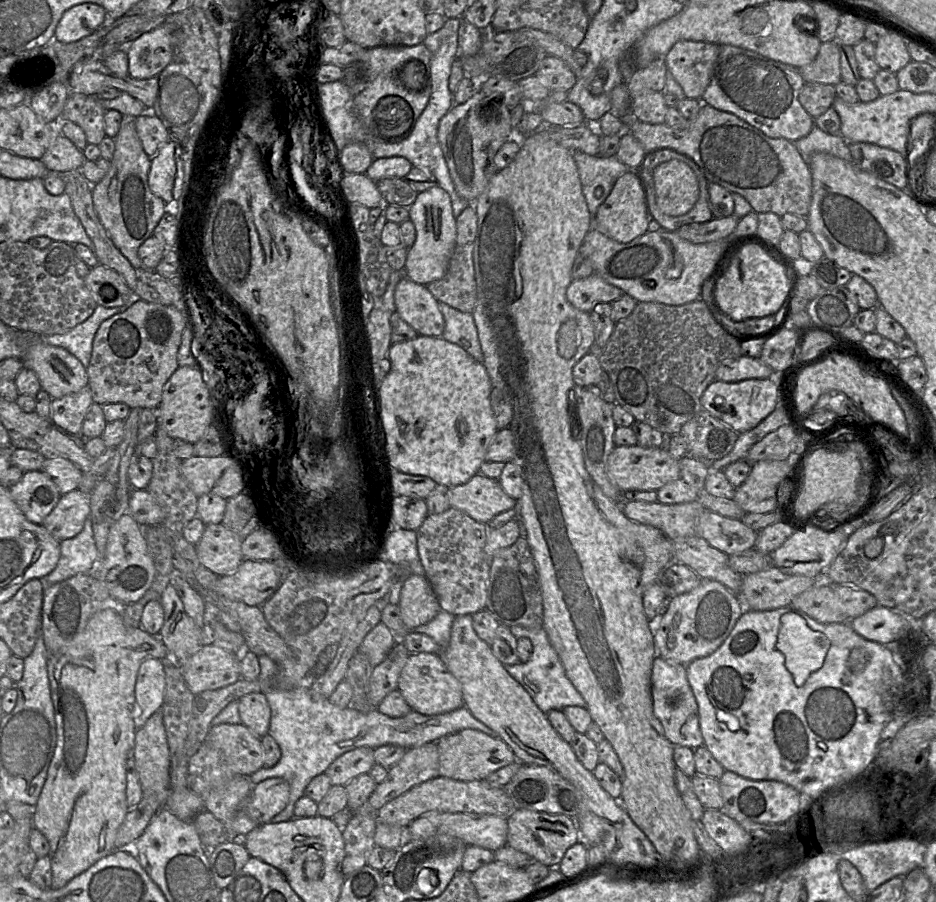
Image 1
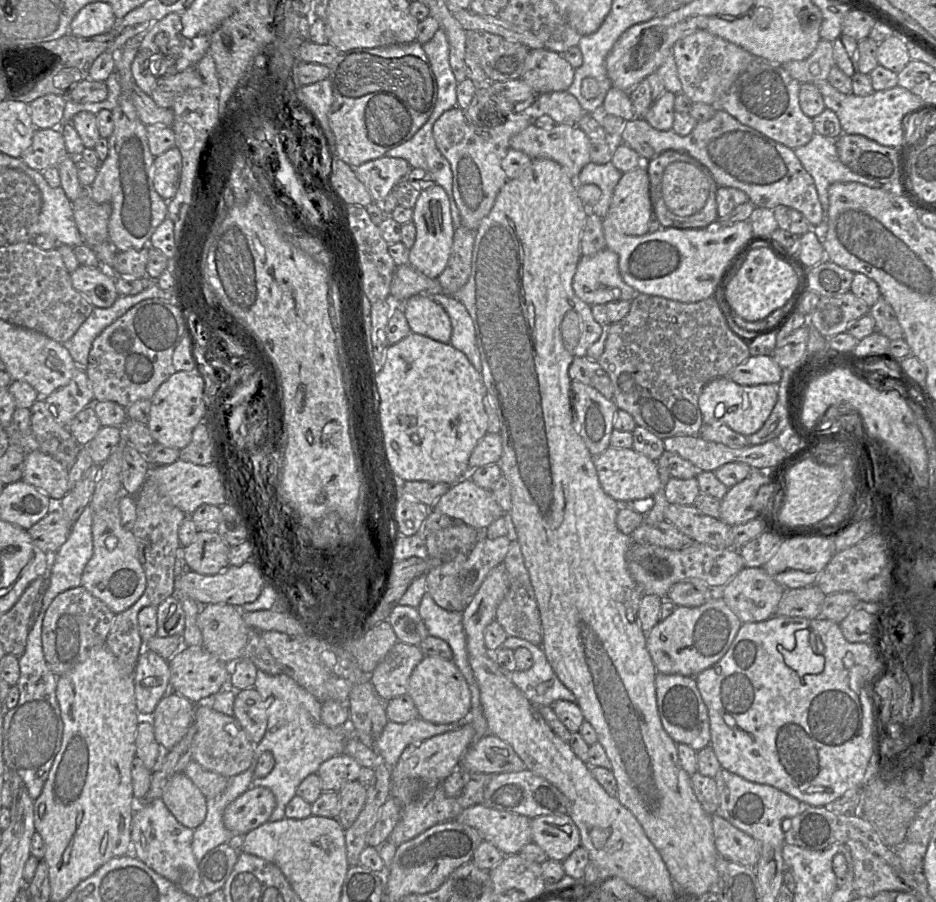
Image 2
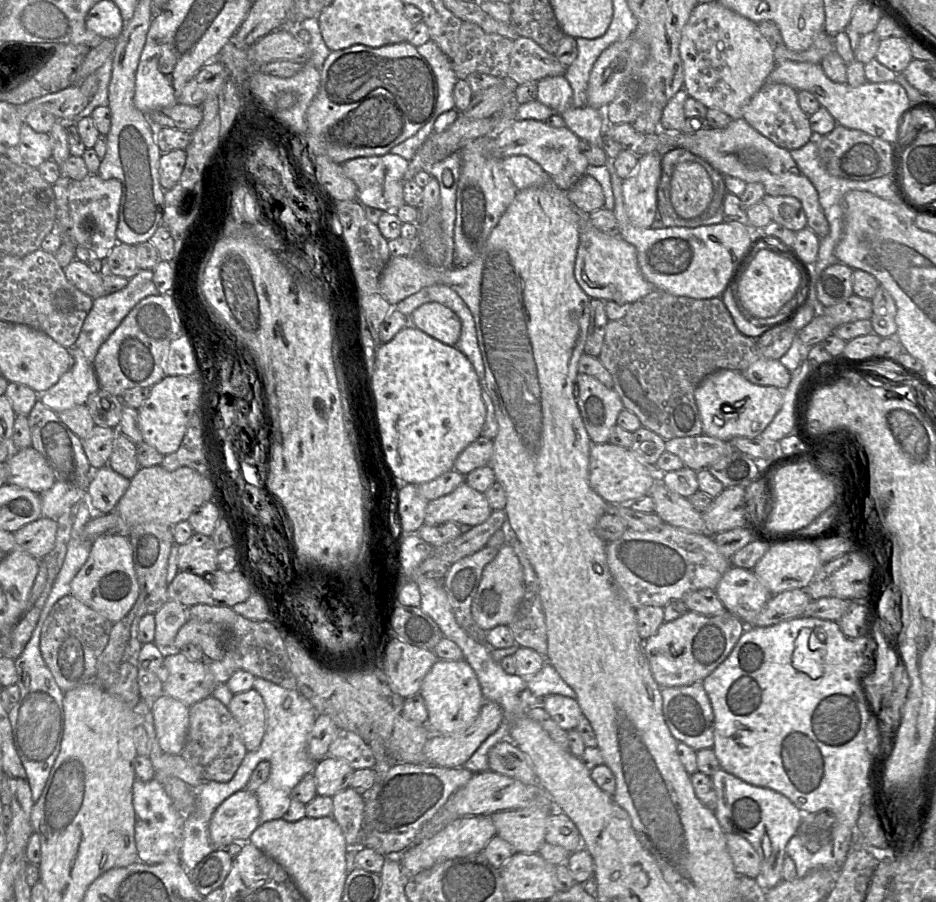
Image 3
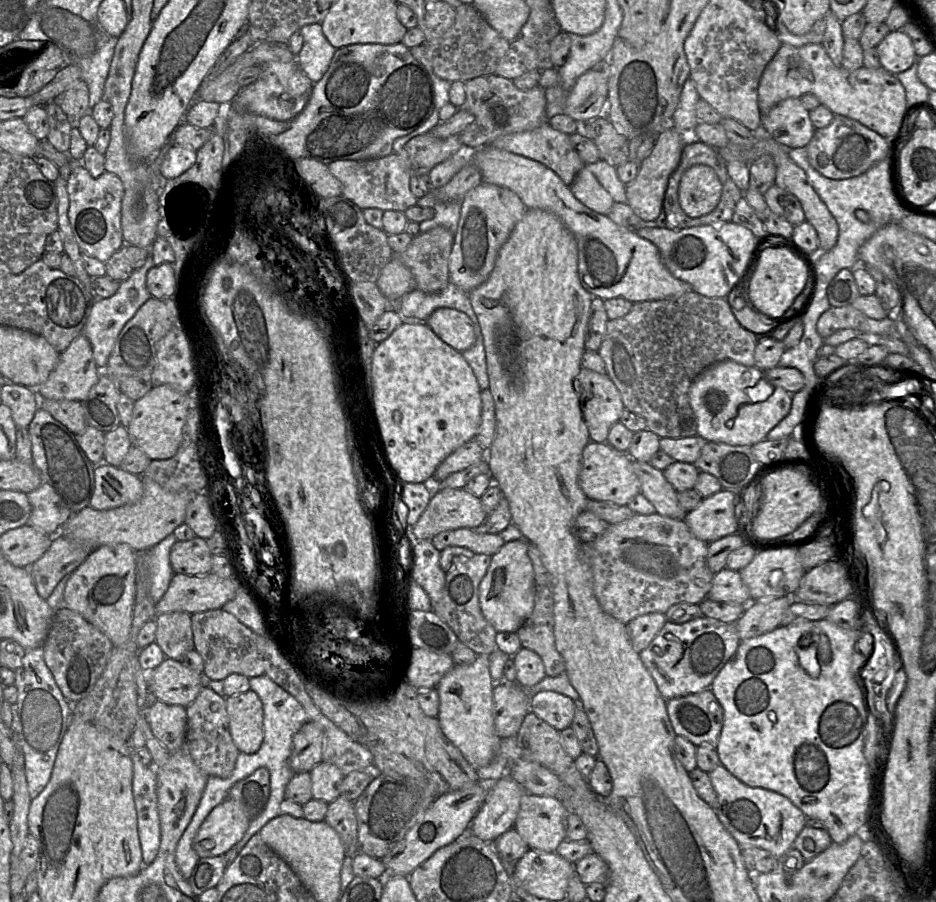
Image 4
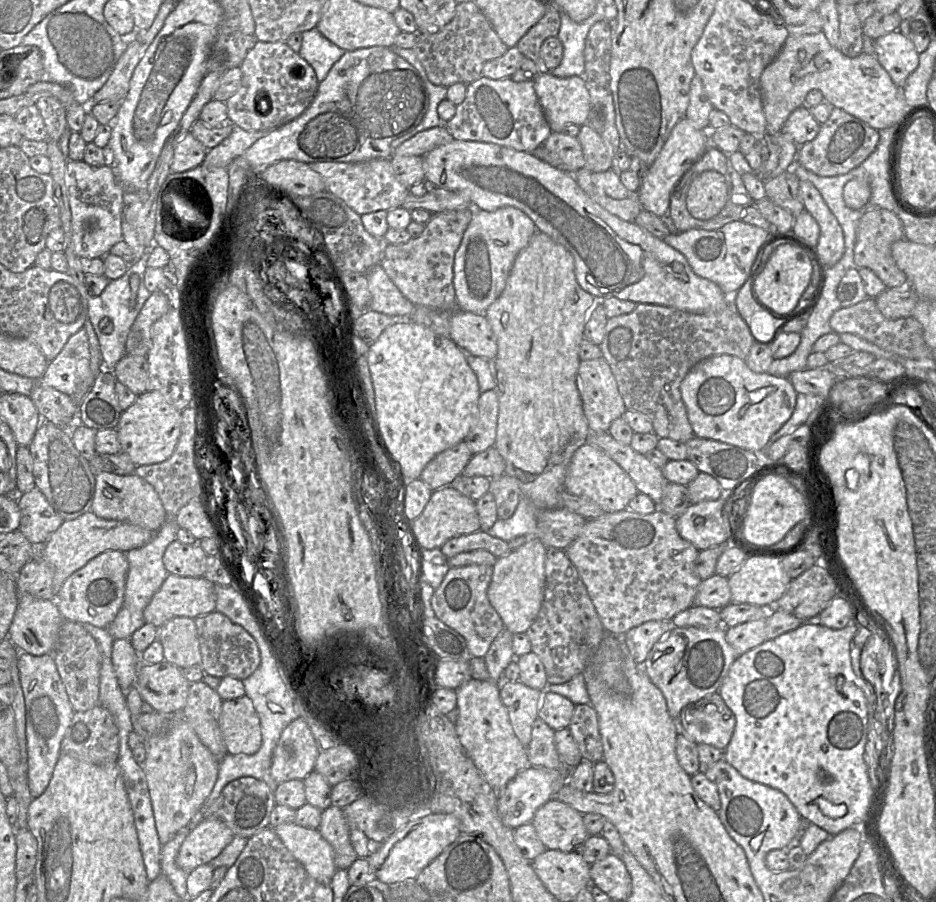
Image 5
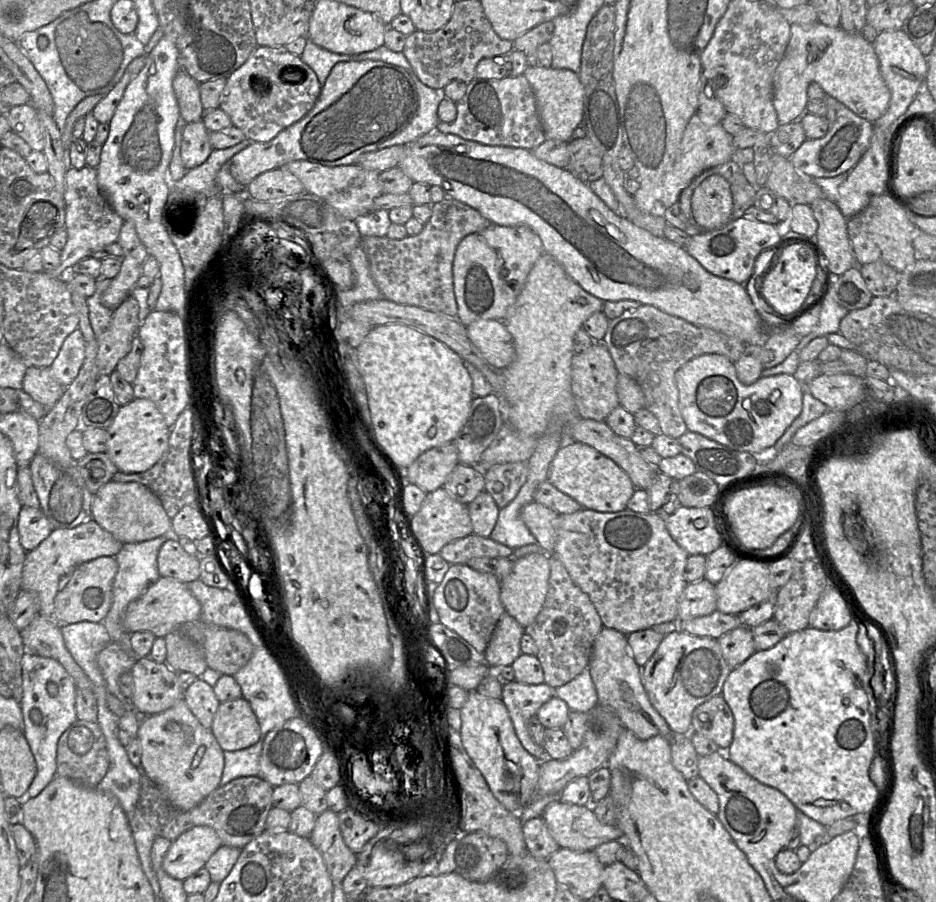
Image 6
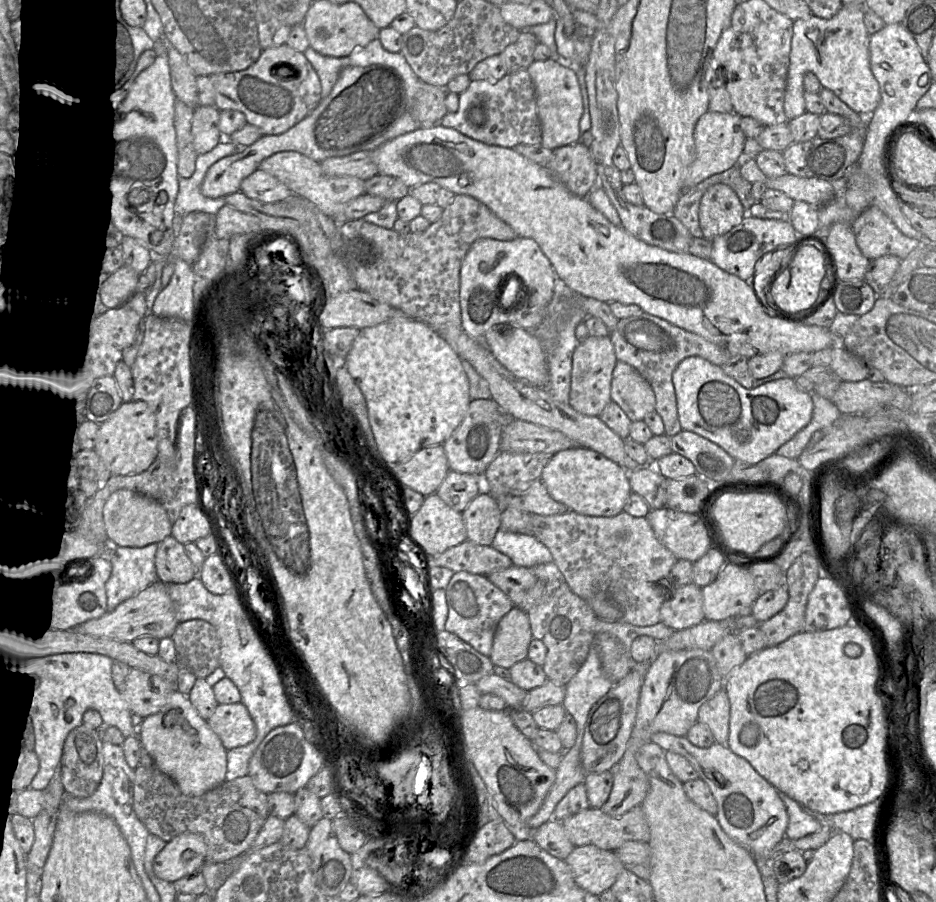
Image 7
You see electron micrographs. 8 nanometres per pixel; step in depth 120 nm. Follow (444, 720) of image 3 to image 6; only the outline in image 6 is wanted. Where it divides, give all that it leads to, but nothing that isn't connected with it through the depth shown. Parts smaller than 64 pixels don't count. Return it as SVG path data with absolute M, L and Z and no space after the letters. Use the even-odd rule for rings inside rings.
M509 614L498 621L484 652L485 663L492 669L509 666L520 656L520 642L525 629ZM468 692L460 709L462 745L482 773L494 797L510 812L519 813L536 798L540 761L529 754L518 739L501 699Z

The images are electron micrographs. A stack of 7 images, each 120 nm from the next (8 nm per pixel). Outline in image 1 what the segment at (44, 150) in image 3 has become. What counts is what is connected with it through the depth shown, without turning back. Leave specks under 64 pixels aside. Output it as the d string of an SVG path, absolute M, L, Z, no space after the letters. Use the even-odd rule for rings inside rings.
M58 134L40 160L49 172L69 172L79 170L86 158L83 151L65 136Z

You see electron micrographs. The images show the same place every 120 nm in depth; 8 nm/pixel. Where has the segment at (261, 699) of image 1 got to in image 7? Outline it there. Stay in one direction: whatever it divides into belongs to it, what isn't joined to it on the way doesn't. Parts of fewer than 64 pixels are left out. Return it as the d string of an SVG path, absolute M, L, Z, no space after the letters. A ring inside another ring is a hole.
M243 703L218 704L212 716L206 720L212 731L220 738L226 750L245 746L256 737L256 726Z

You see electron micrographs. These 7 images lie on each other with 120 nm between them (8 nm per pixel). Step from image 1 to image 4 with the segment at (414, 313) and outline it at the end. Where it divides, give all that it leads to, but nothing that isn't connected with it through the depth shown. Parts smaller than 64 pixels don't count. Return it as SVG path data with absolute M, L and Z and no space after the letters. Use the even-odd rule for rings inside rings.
M441 307L430 314L426 323L443 342L459 352L470 349L475 343L474 324L462 311Z

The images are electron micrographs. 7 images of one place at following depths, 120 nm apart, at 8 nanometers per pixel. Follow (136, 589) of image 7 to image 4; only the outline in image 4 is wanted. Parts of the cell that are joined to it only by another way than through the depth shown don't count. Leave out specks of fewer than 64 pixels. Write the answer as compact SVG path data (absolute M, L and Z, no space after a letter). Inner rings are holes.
M171 533L143 555L150 572L150 596L155 604L167 591L174 574L169 556L176 541Z

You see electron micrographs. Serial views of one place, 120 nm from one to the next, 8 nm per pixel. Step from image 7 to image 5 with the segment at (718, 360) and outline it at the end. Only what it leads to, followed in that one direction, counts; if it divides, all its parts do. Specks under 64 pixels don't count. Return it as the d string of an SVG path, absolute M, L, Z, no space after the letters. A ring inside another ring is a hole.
M732 295L730 307L723 311L708 311L703 314L690 313L658 304L639 303L629 314L608 318L599 347L602 357L607 361L615 376L626 409L648 416L653 425L653 432L659 438L687 442L695 435L681 397L682 380L692 367L711 356L727 354L745 360L754 343L755 339L749 326L734 306Z

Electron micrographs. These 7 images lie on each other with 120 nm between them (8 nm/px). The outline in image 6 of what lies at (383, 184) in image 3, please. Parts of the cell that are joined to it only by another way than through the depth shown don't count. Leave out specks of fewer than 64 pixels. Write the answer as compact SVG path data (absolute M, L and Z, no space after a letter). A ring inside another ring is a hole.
M305 160L292 161L284 166L304 185L306 192L326 200L344 218L356 220L371 211L374 200L382 195L377 171L366 170L357 164L327 167Z

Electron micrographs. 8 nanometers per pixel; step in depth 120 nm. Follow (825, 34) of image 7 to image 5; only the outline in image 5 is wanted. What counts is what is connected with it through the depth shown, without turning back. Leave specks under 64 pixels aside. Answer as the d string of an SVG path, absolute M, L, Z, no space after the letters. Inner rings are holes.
M823 31L812 35L789 35L777 57L764 69L760 78L766 135L780 132L789 115L806 105L806 96L814 89L821 91L824 102L831 107L844 110L876 130L895 126L908 108L902 90L895 85L876 55L862 52L857 57L847 57L838 48L830 45Z

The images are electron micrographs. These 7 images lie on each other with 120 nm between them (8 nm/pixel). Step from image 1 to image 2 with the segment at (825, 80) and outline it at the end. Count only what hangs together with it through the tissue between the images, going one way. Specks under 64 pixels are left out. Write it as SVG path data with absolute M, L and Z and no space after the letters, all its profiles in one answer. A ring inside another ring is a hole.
M824 39L818 42L815 51L807 59L782 64L789 75L800 84L827 80L834 66L833 43Z

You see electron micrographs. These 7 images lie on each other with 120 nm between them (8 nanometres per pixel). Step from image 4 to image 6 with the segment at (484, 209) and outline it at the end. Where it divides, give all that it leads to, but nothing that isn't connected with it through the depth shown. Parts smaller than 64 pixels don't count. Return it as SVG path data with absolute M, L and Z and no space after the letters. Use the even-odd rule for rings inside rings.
M491 224L486 229L467 235L457 246L453 261L453 282L457 302L457 319L468 326L477 320L504 321L509 309L521 293L528 274L544 253L539 236L528 226L499 226Z

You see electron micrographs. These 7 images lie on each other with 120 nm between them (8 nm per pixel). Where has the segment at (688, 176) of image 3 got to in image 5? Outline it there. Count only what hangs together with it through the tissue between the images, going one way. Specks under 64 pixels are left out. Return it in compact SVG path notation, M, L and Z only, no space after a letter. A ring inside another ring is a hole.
M704 171L693 179L689 187L687 210L696 219L709 220L724 208L727 195L725 176L717 171Z

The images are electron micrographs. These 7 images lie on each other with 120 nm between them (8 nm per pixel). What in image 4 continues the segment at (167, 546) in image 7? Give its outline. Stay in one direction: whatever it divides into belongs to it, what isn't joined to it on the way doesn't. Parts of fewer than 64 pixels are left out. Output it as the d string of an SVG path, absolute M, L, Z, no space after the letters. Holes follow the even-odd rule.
M195 536L187 541L177 540L171 547L169 558L174 574L195 576L211 572L212 553L204 538Z

